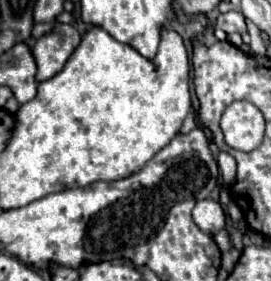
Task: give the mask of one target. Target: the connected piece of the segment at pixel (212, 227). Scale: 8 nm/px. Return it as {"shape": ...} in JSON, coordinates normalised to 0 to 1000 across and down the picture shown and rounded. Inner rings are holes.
{"shape":[[[775,705],[738,712],[738,719],[716,733],[716,747],[708,747],[708,783],[716,783],[716,797],[723,797],[745,826],[760,826],[760,833],[775,833],[775,840],[804,833],[804,826],[834,804],[834,762],[827,762],[819,733],[812,733],[804,719],[775,712]]]}

